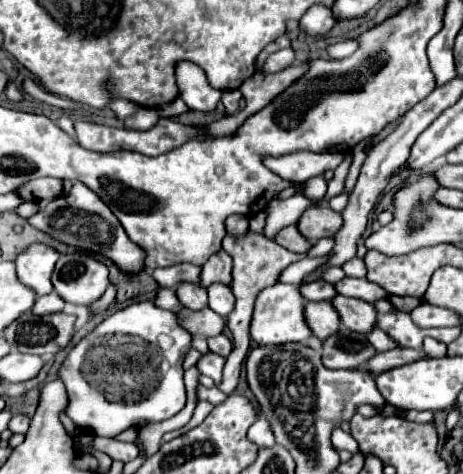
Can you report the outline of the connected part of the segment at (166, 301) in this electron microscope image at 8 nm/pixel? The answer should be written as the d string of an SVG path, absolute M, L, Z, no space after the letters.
M160 287L160 291L156 293L156 299L154 299L154 305L158 305L160 309L170 309L174 313L182 311L184 305L178 301L176 297L176 289L166 289L166 287Z

